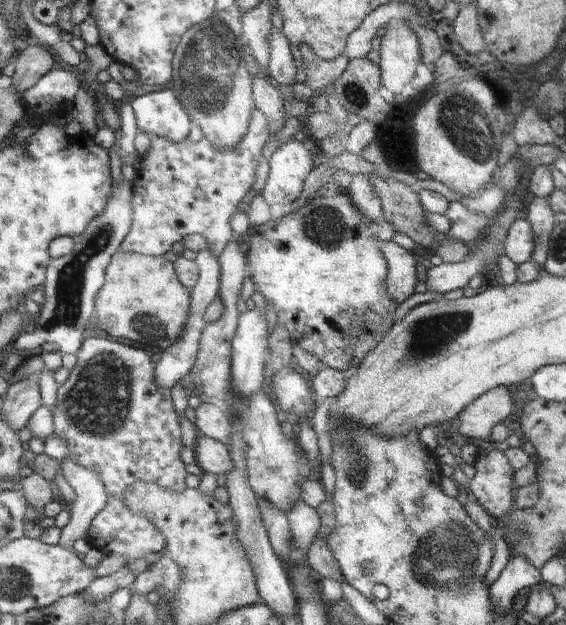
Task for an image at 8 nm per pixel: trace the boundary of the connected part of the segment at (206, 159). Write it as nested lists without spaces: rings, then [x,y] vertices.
[[[256,108],[248,134],[231,151],[220,150],[205,137],[199,143],[175,143],[166,137],[152,137],[152,147],[135,176],[135,224],[120,251],[163,257],[174,244],[193,234],[209,240],[209,248],[220,258],[234,238],[232,215],[256,180],[256,169],[264,144],[271,136],[268,119]]]

